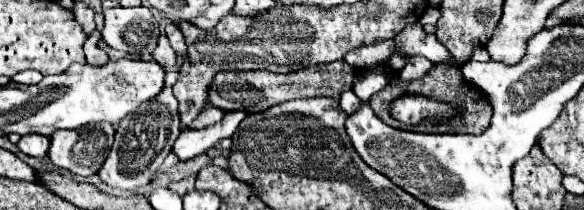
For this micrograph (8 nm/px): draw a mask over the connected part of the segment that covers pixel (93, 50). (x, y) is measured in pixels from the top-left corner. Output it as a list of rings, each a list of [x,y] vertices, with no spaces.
[[[95,29],[83,45],[86,61],[88,64],[93,64],[93,66],[103,66],[109,61],[108,55],[97,45],[100,38],[100,32]]]

